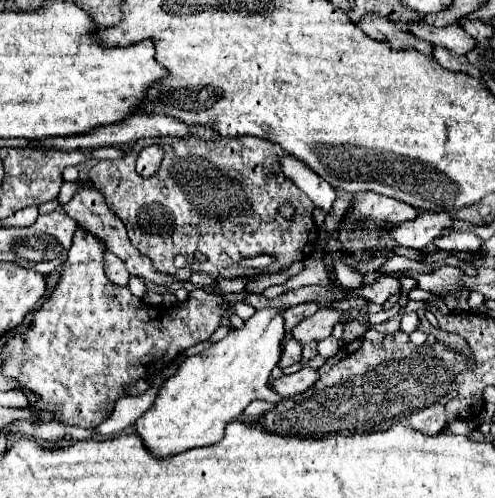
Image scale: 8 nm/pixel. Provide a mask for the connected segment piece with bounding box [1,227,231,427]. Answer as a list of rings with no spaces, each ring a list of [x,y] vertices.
[[[79,227],[77,233],[75,233],[75,237],[73,237],[73,245],[71,245],[71,249],[69,249],[67,261],[63,263],[61,277],[59,277],[59,281],[57,281],[55,291],[53,291],[51,297],[39,307],[39,311],[33,315],[33,321],[31,321],[29,329],[17,331],[15,335],[11,335],[11,337],[7,339],[3,351],[1,351],[1,359],[3,359],[1,373],[3,373],[7,379],[15,379],[15,381],[19,383],[19,391],[25,391],[25,389],[27,389],[27,391],[31,391],[31,393],[35,395],[35,401],[29,401],[29,407],[27,407],[35,417],[37,417],[39,411],[49,411],[49,413],[53,413],[55,421],[59,421],[59,423],[79,425],[79,427],[97,427],[99,423],[103,423],[103,421],[107,419],[107,415],[111,415],[111,411],[113,411],[113,407],[115,407],[115,401],[127,395],[127,387],[129,387],[129,385],[133,385],[133,383],[139,381],[139,379],[147,379],[147,377],[151,377],[151,375],[161,373],[169,363],[173,363],[173,359],[175,359],[179,353],[183,353],[185,349],[189,349],[191,345],[195,345],[195,343],[199,343],[199,341],[209,339],[209,337],[213,335],[213,331],[221,325],[221,319],[223,319],[225,311],[227,311],[229,305],[231,305],[229,299],[225,297],[225,293],[205,291],[205,289],[201,289],[201,287],[191,289],[189,297],[187,297],[183,303],[177,303],[175,307],[171,307],[171,305],[161,305],[161,307],[147,305],[147,303],[143,303],[141,299],[137,299],[137,297],[129,291],[129,287],[113,285],[113,283],[105,277],[105,271],[103,271],[103,253],[105,253],[103,245],[99,245],[99,241],[95,241],[95,237],[91,237],[87,231],[83,231],[83,229]]]

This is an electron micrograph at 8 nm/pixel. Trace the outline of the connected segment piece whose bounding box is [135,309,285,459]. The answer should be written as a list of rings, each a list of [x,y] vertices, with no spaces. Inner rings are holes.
[[[263,309],[245,321],[243,329],[233,329],[203,355],[187,357],[175,377],[163,383],[155,403],[135,421],[135,431],[147,451],[157,459],[167,459],[191,447],[213,445],[223,439],[225,425],[237,419],[251,401],[282,401],[284,398],[272,392],[267,381],[271,369],[279,363],[283,337],[283,317],[277,315],[277,309]]]

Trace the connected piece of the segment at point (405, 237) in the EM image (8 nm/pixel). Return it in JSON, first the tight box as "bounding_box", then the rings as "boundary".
{"bounding_box":[387,213,451,249],"boundary":[[[419,213],[415,221],[405,221],[393,225],[387,233],[401,245],[411,249],[425,249],[435,237],[441,235],[443,229],[451,227],[451,215],[441,213]]]}

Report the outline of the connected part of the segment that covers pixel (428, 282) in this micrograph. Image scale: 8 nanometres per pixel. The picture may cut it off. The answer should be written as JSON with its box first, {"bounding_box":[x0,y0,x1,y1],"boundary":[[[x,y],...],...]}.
{"bounding_box":[415,267,465,293],"boundary":[[[441,267],[433,273],[419,273],[415,275],[419,289],[429,293],[449,293],[457,291],[461,285],[461,277],[465,273],[459,267]]]}

